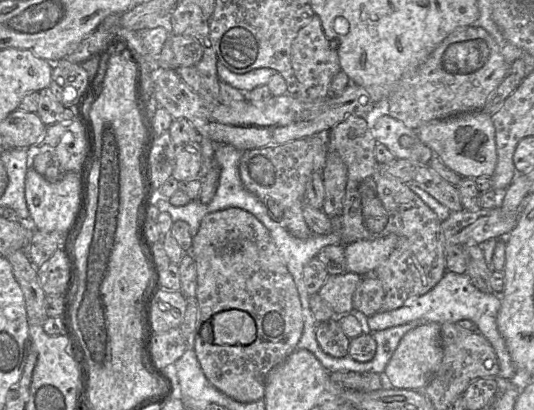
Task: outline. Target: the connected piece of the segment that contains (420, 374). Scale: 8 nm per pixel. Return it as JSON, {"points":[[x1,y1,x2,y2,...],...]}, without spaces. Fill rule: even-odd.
{"points":[[425,322,407,332,400,340,383,373,386,385,396,389,422,391,440,367,442,358,441,325]]}

